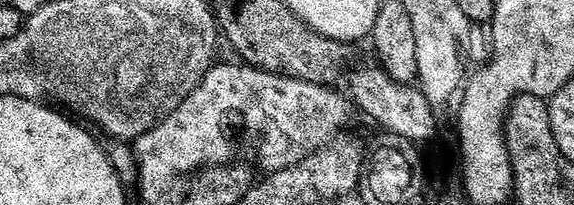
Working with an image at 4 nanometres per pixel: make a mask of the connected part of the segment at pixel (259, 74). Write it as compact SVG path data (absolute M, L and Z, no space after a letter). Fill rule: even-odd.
M241 68L228 86L244 99L237 104L240 114L253 114L252 122L260 126L264 143L260 146L260 166L265 172L290 169L315 150L322 148L345 129L353 107L336 89L286 79L262 70Z

